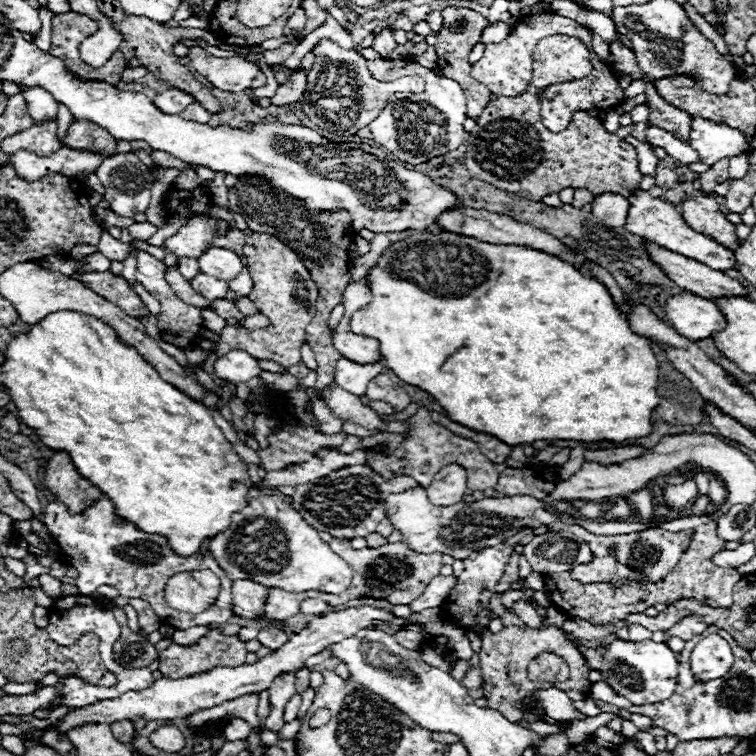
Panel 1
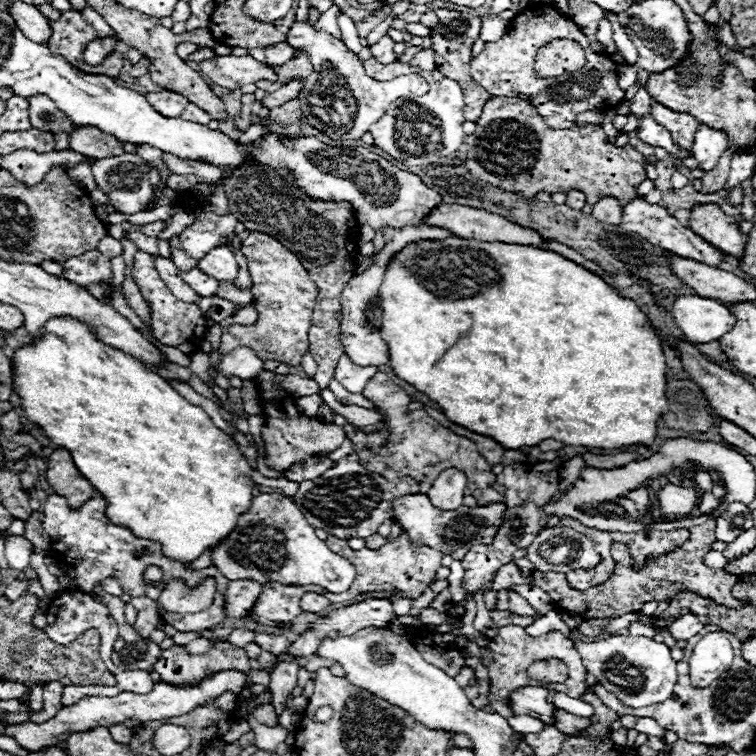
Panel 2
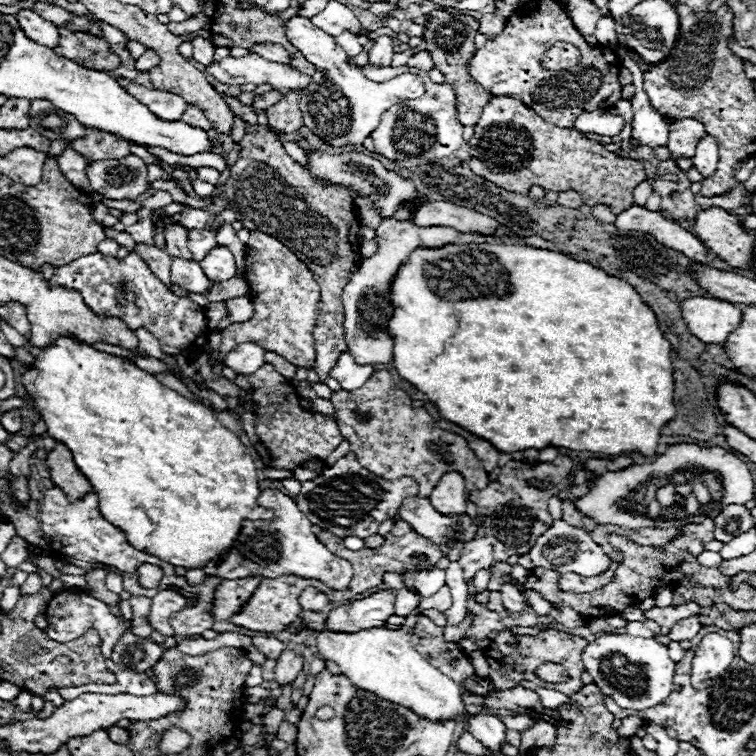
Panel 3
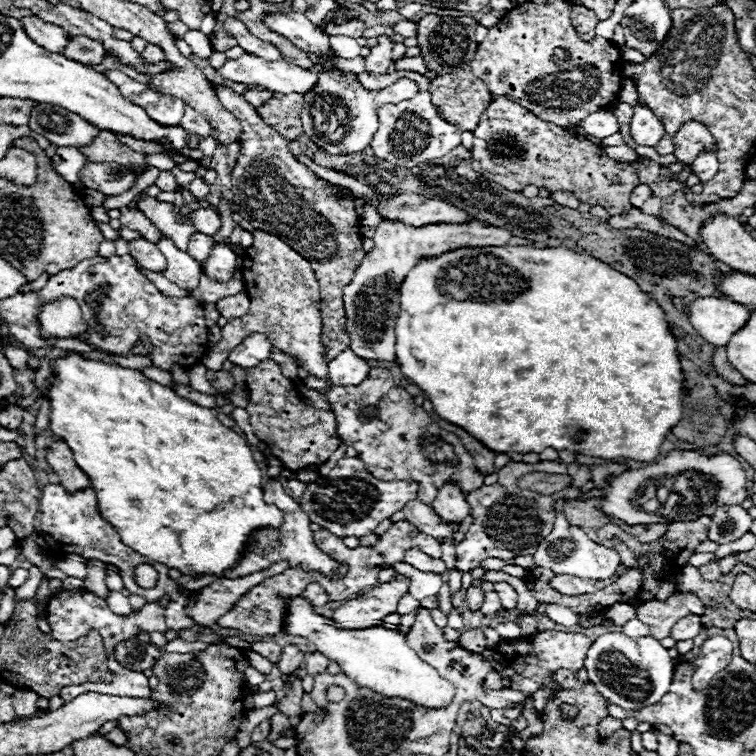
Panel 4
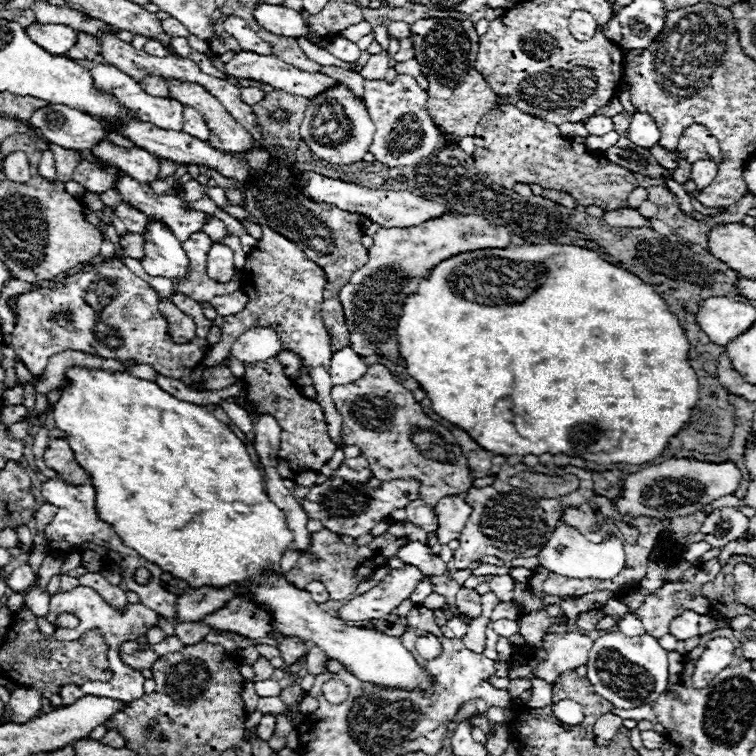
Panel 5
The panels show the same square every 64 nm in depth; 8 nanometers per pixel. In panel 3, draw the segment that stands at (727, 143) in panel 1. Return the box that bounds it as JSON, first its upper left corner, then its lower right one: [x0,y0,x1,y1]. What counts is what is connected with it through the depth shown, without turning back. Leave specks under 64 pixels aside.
[694,134,718,176]

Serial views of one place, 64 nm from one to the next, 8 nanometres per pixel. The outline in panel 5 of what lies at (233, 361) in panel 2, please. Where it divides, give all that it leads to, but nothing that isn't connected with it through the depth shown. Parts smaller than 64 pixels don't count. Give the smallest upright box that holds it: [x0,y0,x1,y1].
[230,328,282,362]

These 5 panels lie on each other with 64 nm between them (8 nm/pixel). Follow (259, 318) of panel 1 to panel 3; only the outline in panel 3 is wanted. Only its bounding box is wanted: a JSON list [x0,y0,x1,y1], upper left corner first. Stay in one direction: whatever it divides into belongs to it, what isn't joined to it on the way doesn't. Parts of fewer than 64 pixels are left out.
[226,298,254,322]

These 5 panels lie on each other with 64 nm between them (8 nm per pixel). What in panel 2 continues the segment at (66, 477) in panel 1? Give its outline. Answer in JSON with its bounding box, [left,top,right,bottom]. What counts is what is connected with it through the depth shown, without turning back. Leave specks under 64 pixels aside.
[46,448,98,510]

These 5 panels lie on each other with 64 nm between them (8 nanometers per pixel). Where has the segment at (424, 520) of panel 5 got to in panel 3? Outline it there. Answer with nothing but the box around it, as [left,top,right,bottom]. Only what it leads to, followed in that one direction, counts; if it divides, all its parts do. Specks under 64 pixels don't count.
[398,496,484,560]

